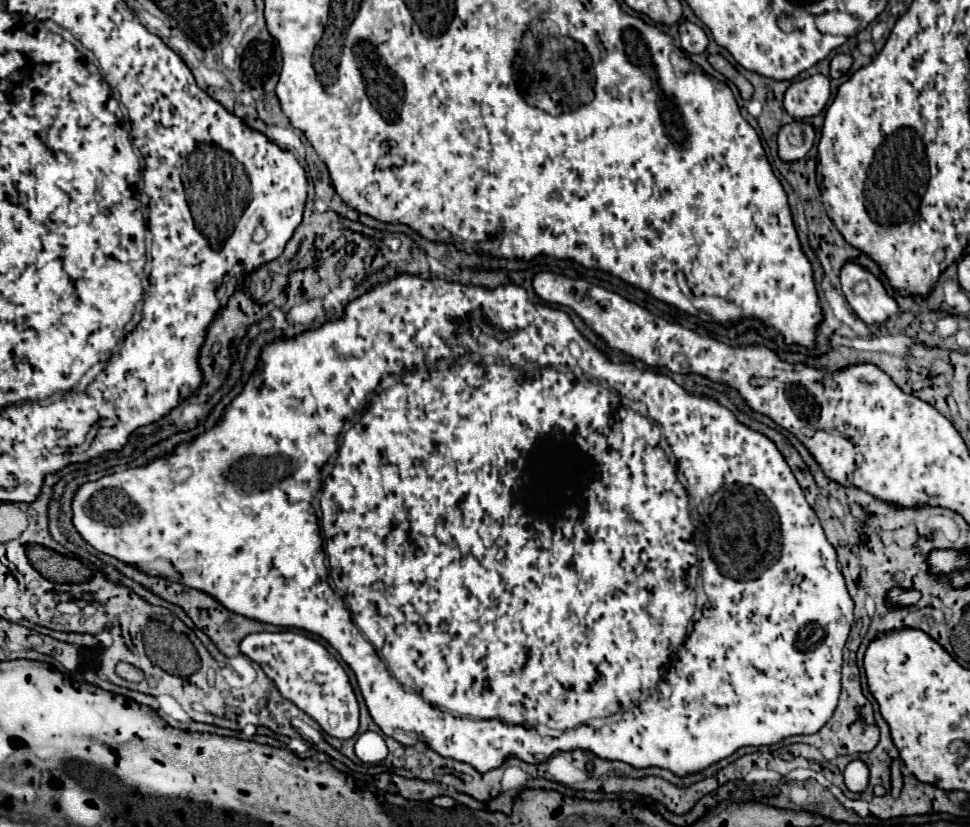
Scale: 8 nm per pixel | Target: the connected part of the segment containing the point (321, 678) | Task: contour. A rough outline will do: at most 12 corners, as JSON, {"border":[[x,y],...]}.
{"border":[[297,632],[245,636],[241,654],[329,736],[359,728],[343,666]]}

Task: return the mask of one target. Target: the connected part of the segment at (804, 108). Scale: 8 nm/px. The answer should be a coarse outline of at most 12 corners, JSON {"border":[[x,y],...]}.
{"border":[[823,74],[793,82],[783,106],[793,118],[817,116],[829,102]]}

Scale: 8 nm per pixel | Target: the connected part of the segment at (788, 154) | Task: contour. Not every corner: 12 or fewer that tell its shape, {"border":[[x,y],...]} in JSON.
{"border":[[807,122],[781,126],[779,158],[801,160],[815,132]]}

